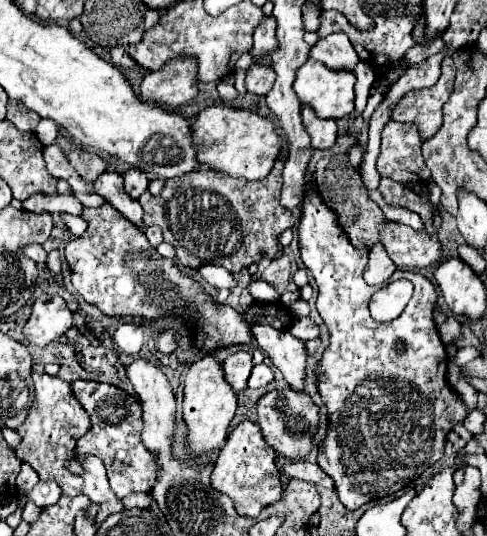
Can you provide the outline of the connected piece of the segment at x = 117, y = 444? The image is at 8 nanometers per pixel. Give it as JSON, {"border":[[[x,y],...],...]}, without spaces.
{"border":[[[78,379],[72,383],[72,393],[82,403],[82,407],[86,409],[92,421],[92,429],[84,437],[80,437],[76,443],[74,459],[78,461],[84,455],[100,457],[108,471],[110,489],[116,493],[118,499],[124,499],[130,493],[152,491],[156,477],[160,473],[160,467],[154,453],[150,453],[140,439],[144,421],[142,421],[142,407],[138,399],[136,397],[130,399],[126,391],[114,385],[98,383],[98,381],[84,381],[84,379]]]}

